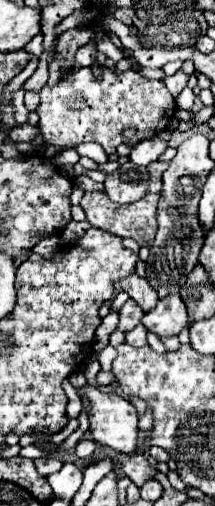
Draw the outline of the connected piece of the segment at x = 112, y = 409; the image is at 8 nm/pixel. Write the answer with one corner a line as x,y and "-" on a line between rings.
83,386
77,390
77,394
81,396
81,402
83,402
83,408
87,412
87,418
89,418
89,430
91,430
91,436
95,442
115,450
115,452
121,452
121,454
131,454
137,446
137,434
139,434
139,428
137,428
137,412
135,412
135,406
121,398
117,392
101,392
99,388
95,386

